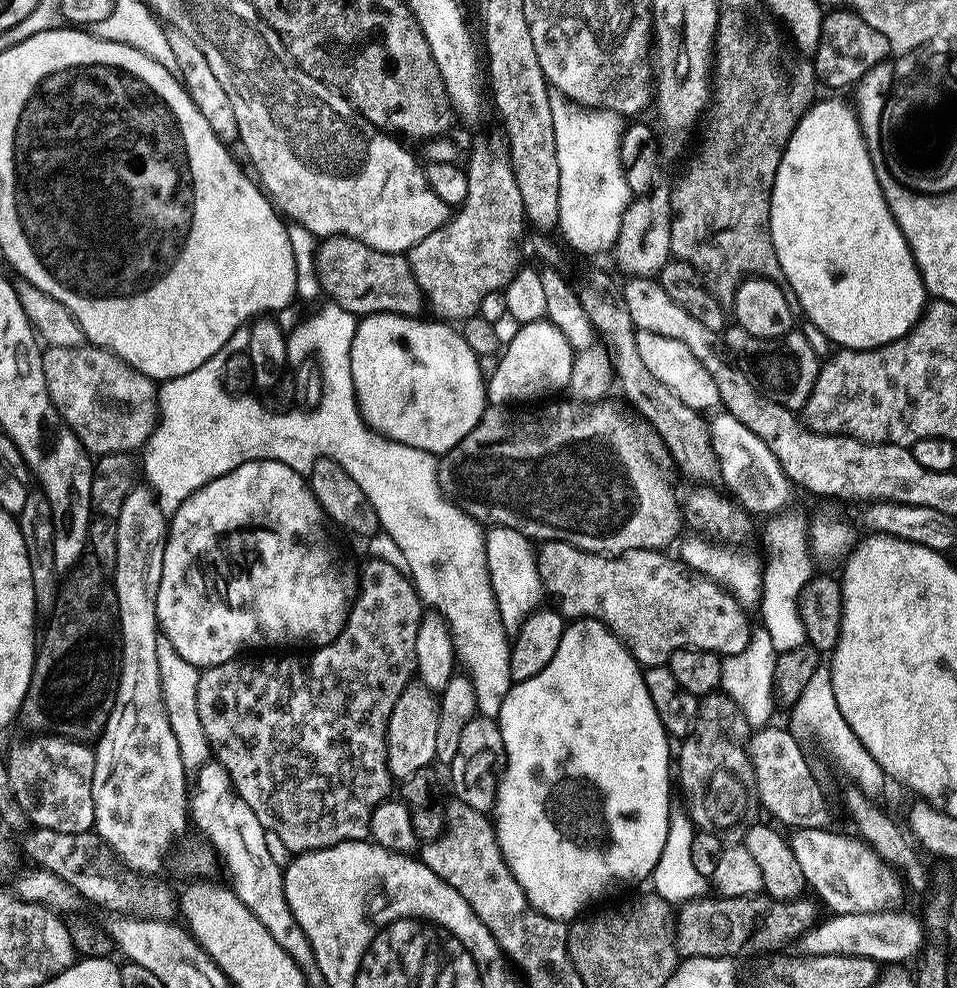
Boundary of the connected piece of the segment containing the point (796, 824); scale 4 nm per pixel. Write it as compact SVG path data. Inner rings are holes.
M765 726L753 731L753 736L746 740L756 779L755 795L764 803L765 810L773 816L771 819L781 820L776 821L781 825L789 824L789 829L828 828L828 800L808 765L803 746L786 729L772 727Z

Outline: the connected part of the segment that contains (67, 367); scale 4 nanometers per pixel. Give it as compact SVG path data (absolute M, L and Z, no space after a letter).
M85 346L82 348L53 348L45 347L42 352L42 374L46 378L46 390L52 399L52 407L55 415L61 416L63 423L80 439L85 449L92 454L103 454L106 452L127 452L131 453L132 448L139 449L152 435L152 429L155 427L158 418L158 384L157 381L151 380L146 374L142 374L137 368L132 368L120 356L115 356L106 348L95 346Z

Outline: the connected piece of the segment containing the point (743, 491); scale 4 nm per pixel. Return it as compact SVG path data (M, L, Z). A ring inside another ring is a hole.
M721 411L716 415L720 416L714 417L712 421L709 419L706 427L709 441L712 443L713 454L716 455L716 465L719 468L720 480L722 484L729 488L727 491L730 493L731 499L748 514L753 514L752 512L783 513L780 511L792 500L794 485L782 470L782 466L774 458L774 454L770 454L766 442L762 442L762 438L758 438L753 432L746 430L746 426L742 426L742 422L738 422L738 418L734 418L728 412Z

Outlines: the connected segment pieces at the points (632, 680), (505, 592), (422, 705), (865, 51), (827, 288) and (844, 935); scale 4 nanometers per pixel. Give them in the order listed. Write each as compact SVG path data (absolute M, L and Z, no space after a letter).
M581 618L571 621L565 627L562 642L558 642L558 650L554 658L550 658L548 665L538 674L534 674L534 678L513 683L500 707L498 723L504 743L505 765L500 778L500 789L496 795L494 827L504 860L510 866L516 881L522 886L529 904L550 918L571 922L589 907L587 904L591 900L598 899L607 888L612 888L615 884L632 884L635 880L647 881L666 846L670 811L670 803L668 804L670 737L654 710L654 702L650 702L641 665L637 664L624 641L602 620Z
M499 526L487 529L484 537L486 550L486 566L488 567L488 582L496 599L500 621L505 632L515 634L524 624L529 613L535 611L536 604L542 597L540 575L536 569L536 556L533 545L527 536L518 530L510 530Z
M413 682L406 686L406 690L402 690L402 694L398 694L398 702L394 702L394 710L390 714L386 734L389 775L403 782L418 774L418 770L429 767L436 760L434 741L438 738L439 717L439 703L423 684Z
M853 10L832 12L820 22L820 37L814 53L816 78L821 85L828 88L848 88L859 84L860 79L874 66L885 63L889 59L888 43L883 34L878 34L870 22Z
M817 99L809 108L808 113L798 122L798 126L782 154L782 162L778 166L778 174L774 178L772 205L770 206L770 230L774 250L778 254L778 262L782 262L782 274L786 274L790 286L794 286L794 294L798 294L798 302L802 302L804 316L812 320L814 326L818 326L818 330L822 330L822 334L826 334L833 345L839 346L841 349L881 348L883 344L889 344L906 335L923 314L926 307L924 279L920 277L920 269L916 267L916 260L912 257L912 251L908 248L902 230L896 224L892 211L888 209L888 203L882 194L876 171L872 165L872 153L868 150L868 141L864 139L861 117L851 103L848 105L843 104L840 100Z
M884 909L880 912L837 913L823 919L800 940L805 955L846 954L847 956L870 957L880 964L900 964L912 957L922 946L924 926L905 910Z

